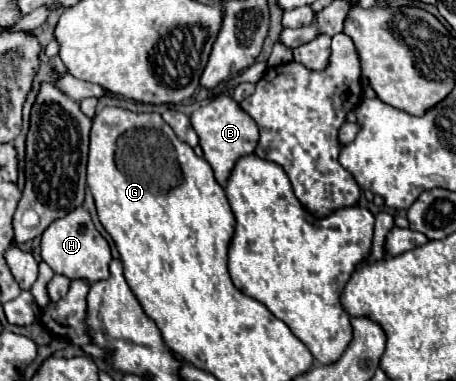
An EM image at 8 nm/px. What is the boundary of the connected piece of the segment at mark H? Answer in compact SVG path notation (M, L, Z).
M79 206L71 210L67 216L55 220L49 224L49 228L41 236L41 258L51 266L55 274L65 274L67 278L83 278L87 282L103 280L109 276L109 262L111 262L111 250L107 240L99 234L95 228L91 214Z

